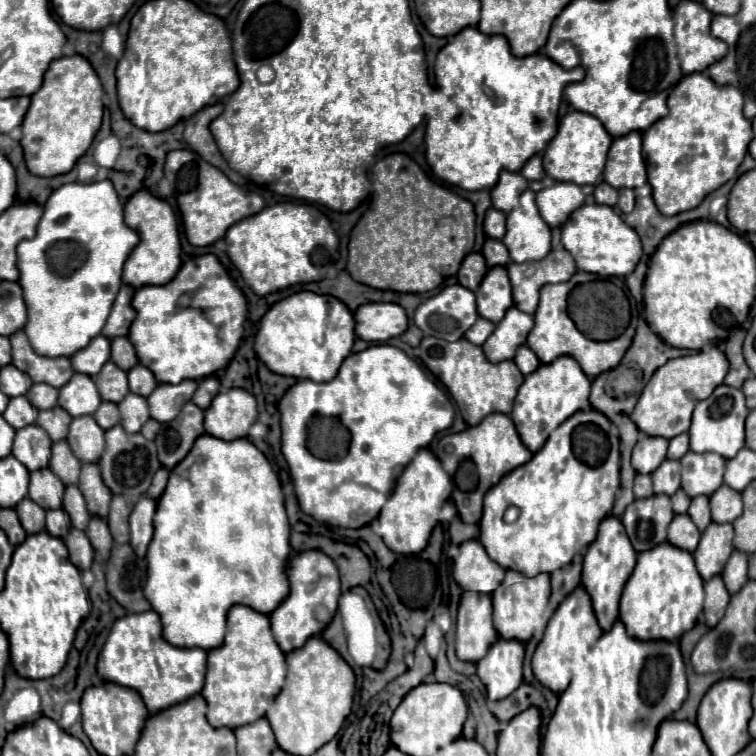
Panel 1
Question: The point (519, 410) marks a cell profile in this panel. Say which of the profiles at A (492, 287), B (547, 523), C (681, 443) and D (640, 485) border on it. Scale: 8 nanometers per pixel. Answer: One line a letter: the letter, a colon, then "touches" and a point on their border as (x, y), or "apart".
A: apart
B: touches (559, 425)
C: apart
D: apart

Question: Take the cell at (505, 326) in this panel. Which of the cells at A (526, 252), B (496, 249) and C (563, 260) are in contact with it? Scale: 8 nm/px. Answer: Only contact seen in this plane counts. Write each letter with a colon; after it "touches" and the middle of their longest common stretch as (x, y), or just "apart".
A: apart
B: apart
C: touches (522, 310)

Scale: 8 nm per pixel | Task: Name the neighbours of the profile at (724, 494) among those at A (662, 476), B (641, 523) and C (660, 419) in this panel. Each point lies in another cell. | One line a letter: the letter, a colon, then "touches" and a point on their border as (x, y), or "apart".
A: apart
B: apart
C: apart

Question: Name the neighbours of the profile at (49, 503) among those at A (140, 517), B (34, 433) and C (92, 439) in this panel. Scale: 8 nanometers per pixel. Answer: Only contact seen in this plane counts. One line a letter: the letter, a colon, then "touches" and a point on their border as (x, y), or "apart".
A: apart
B: touches (39, 469)
C: apart

